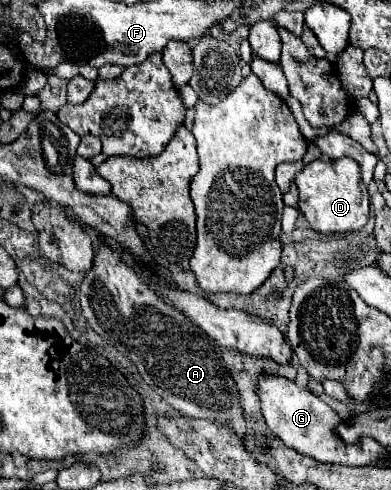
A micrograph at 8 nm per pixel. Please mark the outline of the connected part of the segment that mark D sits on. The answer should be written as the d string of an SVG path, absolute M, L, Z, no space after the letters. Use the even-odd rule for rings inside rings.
M339 158L335 166L331 160L313 160L295 176L295 184L299 188L299 210L315 232L349 232L365 226L369 218L369 194L361 190L361 170L353 158Z

